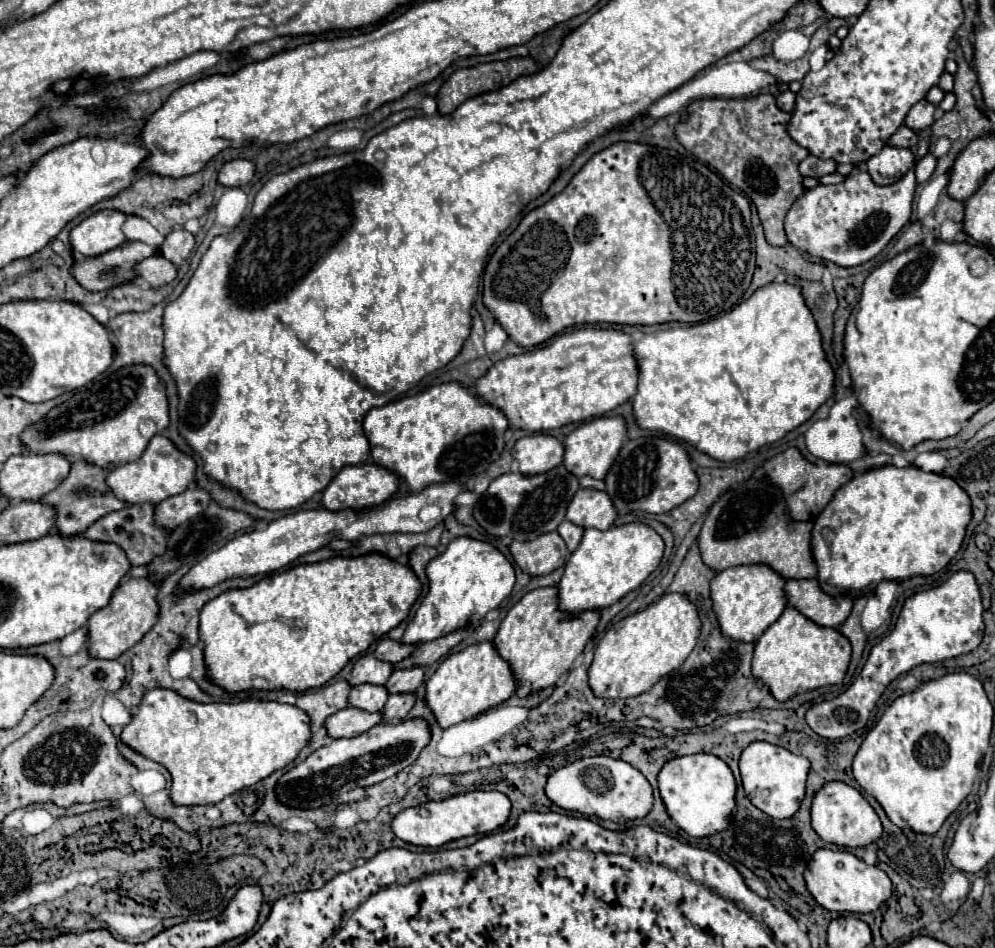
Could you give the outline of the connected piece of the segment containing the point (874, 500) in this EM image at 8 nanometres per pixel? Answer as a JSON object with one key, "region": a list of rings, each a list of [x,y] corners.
{"region":[[[884,466],[878,470],[860,472],[836,490],[828,506],[814,520],[810,550],[818,570],[816,580],[820,590],[828,596],[838,596],[838,590],[844,594],[864,594],[884,580],[902,582],[914,576],[932,576],[940,572],[960,550],[970,518],[972,508],[968,496],[960,490],[960,486],[956,486],[956,482],[952,482],[952,478],[930,474],[916,466]]]}

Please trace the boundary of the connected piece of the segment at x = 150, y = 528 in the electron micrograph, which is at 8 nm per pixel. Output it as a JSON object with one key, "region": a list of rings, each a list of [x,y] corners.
{"region":[[[126,506],[124,510],[106,514],[104,518],[96,520],[78,536],[86,536],[88,540],[94,540],[94,542],[114,542],[126,552],[128,562],[132,566],[144,566],[156,554],[164,554],[164,542],[168,540],[168,532],[154,526],[152,514],[154,514],[154,506]]]}

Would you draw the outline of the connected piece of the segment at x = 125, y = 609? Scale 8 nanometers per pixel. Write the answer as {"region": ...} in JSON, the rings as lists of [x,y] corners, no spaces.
{"region":[[[134,578],[118,586],[108,606],[88,618],[88,654],[98,660],[114,660],[140,642],[140,638],[156,624],[156,590],[158,584],[152,582],[152,578]]]}

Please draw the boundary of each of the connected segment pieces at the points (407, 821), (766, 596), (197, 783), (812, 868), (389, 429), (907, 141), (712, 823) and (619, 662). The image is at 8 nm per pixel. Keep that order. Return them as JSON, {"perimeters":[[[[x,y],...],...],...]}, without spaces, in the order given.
{"perimeters":[[[[476,790],[476,792],[466,792],[466,794],[446,798],[440,802],[426,802],[424,806],[402,810],[394,818],[392,830],[400,840],[408,844],[424,846],[424,848],[438,848],[452,840],[474,836],[474,834],[488,834],[504,826],[504,822],[510,816],[510,810],[512,810],[512,804],[506,794]]],[[[736,566],[736,570],[722,570],[710,582],[710,600],[720,634],[736,642],[756,642],[786,608],[784,582],[780,582],[772,570],[764,570],[764,566]]],[[[146,690],[132,720],[124,726],[120,740],[170,772],[170,800],[174,806],[216,804],[242,788],[254,786],[272,772],[286,768],[298,756],[300,746],[308,742],[308,714],[296,710],[296,706],[280,702],[244,700],[238,704],[198,704],[172,694],[172,690]]],[[[816,850],[804,872],[804,878],[816,902],[834,912],[874,912],[892,896],[892,882],[886,872],[882,872],[878,866],[868,866],[864,860],[846,850]]],[[[440,384],[426,392],[410,398],[394,400],[386,406],[372,408],[364,418],[364,434],[372,448],[372,462],[386,470],[392,470],[410,492],[420,492],[432,482],[466,482],[476,474],[484,472],[494,460],[498,460],[504,448],[504,432],[508,430],[508,420],[504,414],[488,404],[482,404],[476,396],[468,394],[460,384]]],[[[900,126],[898,132],[890,138],[888,144],[894,146],[894,148],[908,148],[908,150],[914,150],[914,148],[918,146],[918,136],[916,136],[916,132],[914,132],[912,128]]],[[[692,754],[672,758],[658,774],[660,796],[670,818],[690,836],[704,838],[728,828],[736,812],[736,780],[728,764],[712,754]]],[[[664,594],[646,610],[616,622],[602,636],[588,668],[588,686],[598,698],[632,698],[644,694],[686,660],[698,636],[700,618],[696,606],[684,594]]]]}

